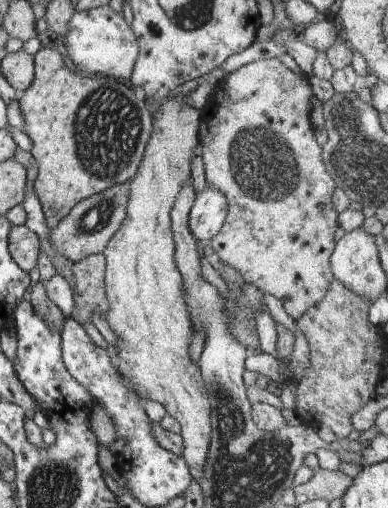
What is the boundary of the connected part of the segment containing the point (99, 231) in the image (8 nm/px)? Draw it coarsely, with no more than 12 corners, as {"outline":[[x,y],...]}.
{"outline":[[130,182],[78,202],[51,246],[72,263],[102,253],[119,230]]}

